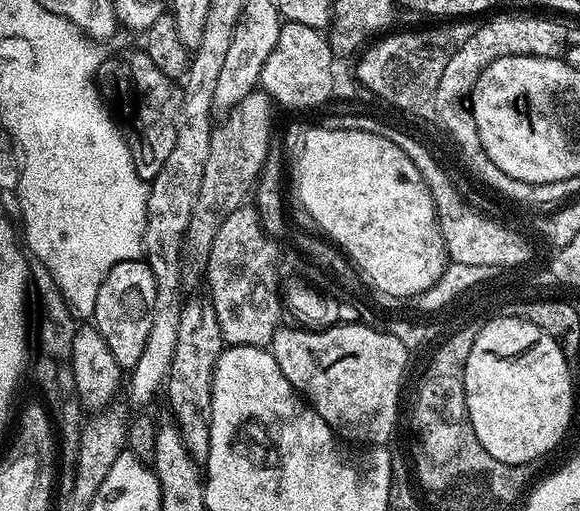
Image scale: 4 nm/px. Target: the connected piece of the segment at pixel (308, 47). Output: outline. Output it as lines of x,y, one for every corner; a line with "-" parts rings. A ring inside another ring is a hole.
285,23
280,30
278,57
280,56
280,72
264,70
260,76
259,87
272,97
277,105
284,108
316,108
328,99
333,99
334,82
332,86
332,47
328,45
328,37
321,29
302,26
301,24

